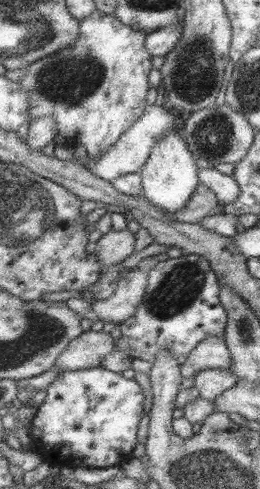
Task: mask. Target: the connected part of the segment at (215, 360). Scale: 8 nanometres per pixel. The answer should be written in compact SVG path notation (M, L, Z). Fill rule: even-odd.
M218 335L204 337L197 343L197 347L187 355L185 361L180 365L182 377L194 377L200 369L211 369L214 367L228 368L231 354L226 349L223 338Z

